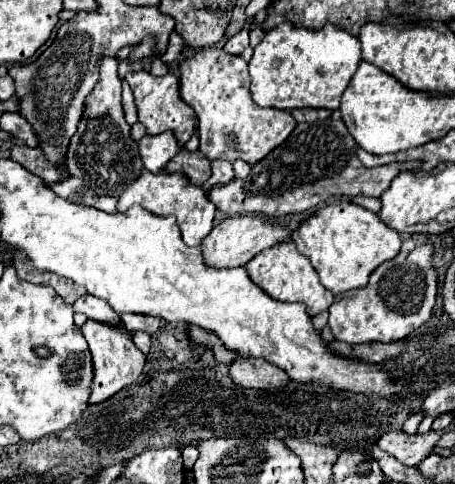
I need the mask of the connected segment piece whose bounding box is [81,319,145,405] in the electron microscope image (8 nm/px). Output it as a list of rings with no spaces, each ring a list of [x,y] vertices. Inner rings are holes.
[[[87,321],[81,327],[87,343],[89,343],[89,351],[93,357],[93,369],[95,369],[95,377],[91,381],[91,399],[89,403],[103,403],[109,397],[113,397],[117,391],[121,391],[125,385],[131,385],[143,371],[145,367],[145,355],[135,347],[135,343],[131,341],[131,337],[127,335],[127,331],[123,333],[123,329],[113,329],[109,325],[103,323],[95,323],[95,321]]]

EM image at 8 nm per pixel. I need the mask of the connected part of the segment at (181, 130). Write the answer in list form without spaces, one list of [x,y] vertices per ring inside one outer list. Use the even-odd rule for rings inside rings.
[[[129,71],[125,75],[125,81],[129,83],[129,87],[133,91],[135,107],[139,113],[139,123],[145,125],[147,133],[157,135],[163,131],[173,131],[179,145],[183,147],[191,139],[191,135],[195,133],[197,119],[195,119],[193,109],[187,107],[179,95],[179,77],[175,77],[171,73],[167,73],[163,77],[153,77],[147,71]]]

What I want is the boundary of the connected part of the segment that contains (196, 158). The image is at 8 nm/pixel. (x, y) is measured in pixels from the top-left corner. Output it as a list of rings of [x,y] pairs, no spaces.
[[[183,147],[183,153],[179,153],[179,157],[173,157],[171,163],[167,163],[167,171],[183,171],[193,185],[203,185],[211,177],[211,161],[203,157],[201,151],[187,151]]]

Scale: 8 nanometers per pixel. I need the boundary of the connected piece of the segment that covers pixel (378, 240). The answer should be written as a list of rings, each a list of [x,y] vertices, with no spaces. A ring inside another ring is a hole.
[[[335,201],[319,209],[293,231],[293,243],[311,261],[321,283],[335,295],[365,287],[371,271],[383,261],[393,259],[401,249],[401,237],[395,229],[383,225],[373,211],[349,201]]]

